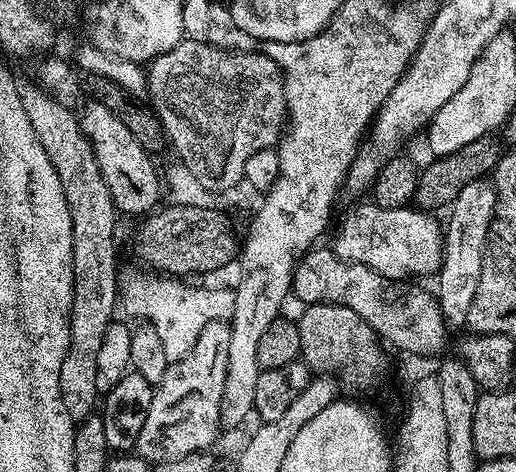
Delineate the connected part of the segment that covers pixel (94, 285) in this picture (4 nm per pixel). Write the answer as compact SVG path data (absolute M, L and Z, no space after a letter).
M39 84L23 86L20 89L21 104L29 116L29 124L33 124L33 132L41 140L57 176L61 180L61 188L65 192L65 204L69 208L71 227L73 228L73 304L71 305L71 335L65 360L61 364L59 387L65 408L73 420L88 418L96 413L97 403L101 395L95 387L97 384L97 352L101 349L101 340L105 340L105 328L116 317L117 291L121 282L115 279L115 218L117 211L113 204L113 196L109 196L109 188L101 176L101 168L95 159L91 141L85 137L81 129L80 119L67 107L66 101L52 97Z

